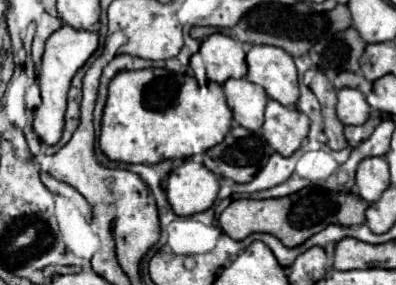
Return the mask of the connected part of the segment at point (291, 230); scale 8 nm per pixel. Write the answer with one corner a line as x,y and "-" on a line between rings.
308,187
306,193
294,193
282,199
264,199
264,201
254,201
254,199
238,199
232,201
218,217
220,229
234,241
246,239
250,233
270,233
278,237
286,247
298,247
302,245
308,237
320,233
326,229
336,215
338,201
336,193
328,189
318,189
318,187

